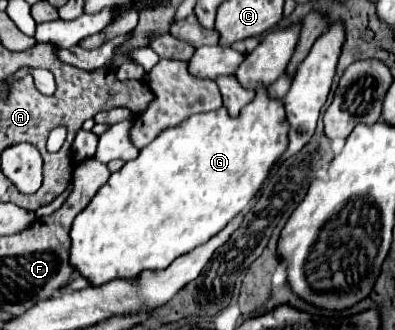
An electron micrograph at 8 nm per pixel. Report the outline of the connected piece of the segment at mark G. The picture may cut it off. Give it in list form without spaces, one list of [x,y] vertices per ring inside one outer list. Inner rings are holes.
[[[260,85],[256,89],[256,97],[240,111],[238,117],[230,117],[228,109],[226,107],[220,107],[216,111],[208,111],[208,113],[196,113],[196,115],[190,115],[188,119],[184,119],[180,125],[176,127],[168,127],[164,131],[160,131],[160,135],[150,143],[146,145],[144,149],[140,149],[138,157],[132,159],[132,161],[126,161],[126,165],[112,173],[108,183],[104,187],[100,187],[100,191],[94,195],[94,199],[88,203],[88,207],[74,219],[72,223],[72,249],[70,249],[70,259],[72,259],[72,265],[76,267],[76,271],[84,277],[88,277],[92,281],[92,285],[102,285],[102,283],[108,283],[112,279],[118,279],[118,277],[136,277],[140,271],[144,269],[164,269],[168,267],[176,257],[196,249],[198,245],[206,243],[208,239],[212,239],[216,233],[220,233],[238,213],[242,213],[252,199],[256,199],[256,195],[260,193],[260,187],[264,185],[264,181],[268,179],[270,171],[274,169],[274,165],[278,163],[278,159],[284,155],[284,151],[288,149],[288,119],[284,117],[286,111],[284,111],[284,103],[282,99],[278,97],[270,97],[268,93],[268,87],[266,85]]]

